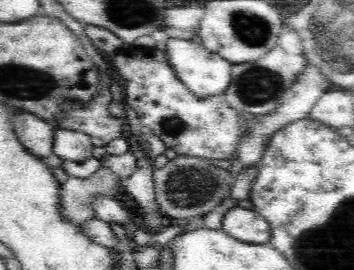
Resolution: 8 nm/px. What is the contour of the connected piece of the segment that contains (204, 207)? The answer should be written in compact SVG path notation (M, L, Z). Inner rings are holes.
M178 153L178 156L170 159L164 167L153 171L153 181L159 210L170 222L180 222L182 219L193 219L221 209L221 202L226 198L228 190L234 186L236 176L220 160ZM209 159L210 163L208 163ZM216 166L222 166L222 168L216 168Z

